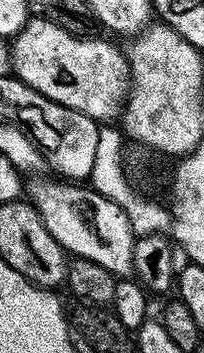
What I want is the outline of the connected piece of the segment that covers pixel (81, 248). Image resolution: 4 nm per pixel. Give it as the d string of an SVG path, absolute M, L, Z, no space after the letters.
M45 175L30 181L33 182L30 185L28 182L27 200L35 207L35 211L39 211L43 225L47 231L51 231L51 235L55 235L55 243L64 247L66 254L74 258L91 259L91 263L107 267L107 271L111 271L118 279L134 276L133 227L127 215L111 199L104 198L92 187L79 189L75 183L48 181Z

